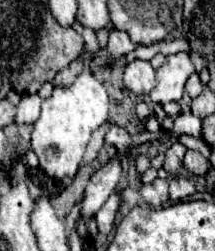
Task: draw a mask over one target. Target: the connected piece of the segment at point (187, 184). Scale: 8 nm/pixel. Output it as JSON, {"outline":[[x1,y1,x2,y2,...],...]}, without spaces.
{"outline":[[175,176,171,182,169,182,169,196,171,196,171,202,183,202,185,198,193,196,195,194,195,184,193,180,187,180,183,176]]}

